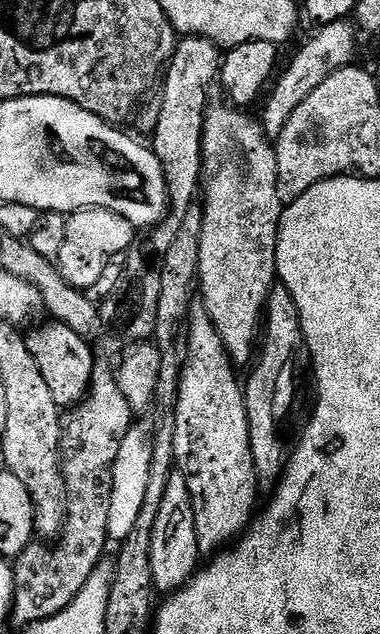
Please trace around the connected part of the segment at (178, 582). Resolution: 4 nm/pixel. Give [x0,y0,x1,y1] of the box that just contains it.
[151,470,202,594]

